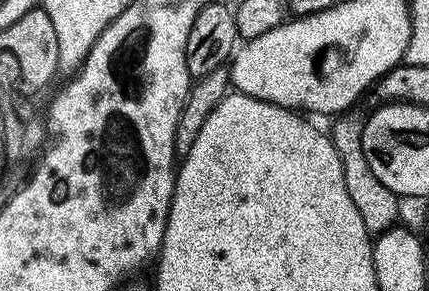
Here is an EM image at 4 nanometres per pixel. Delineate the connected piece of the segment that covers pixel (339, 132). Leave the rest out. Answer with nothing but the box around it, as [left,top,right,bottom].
[328,102,401,236]

